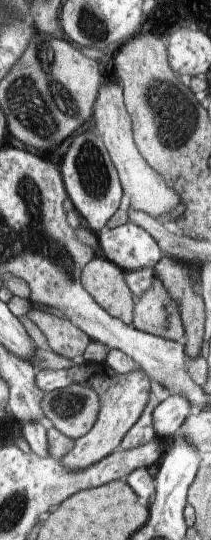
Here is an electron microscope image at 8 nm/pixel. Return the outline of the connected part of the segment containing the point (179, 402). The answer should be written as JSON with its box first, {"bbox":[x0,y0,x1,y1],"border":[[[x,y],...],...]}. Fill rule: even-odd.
{"bbox":[153,395,192,440],"border":[[[169,395],[153,412],[153,425],[156,438],[171,440],[180,431],[184,421],[189,417],[192,407],[188,397],[184,395]]]}

